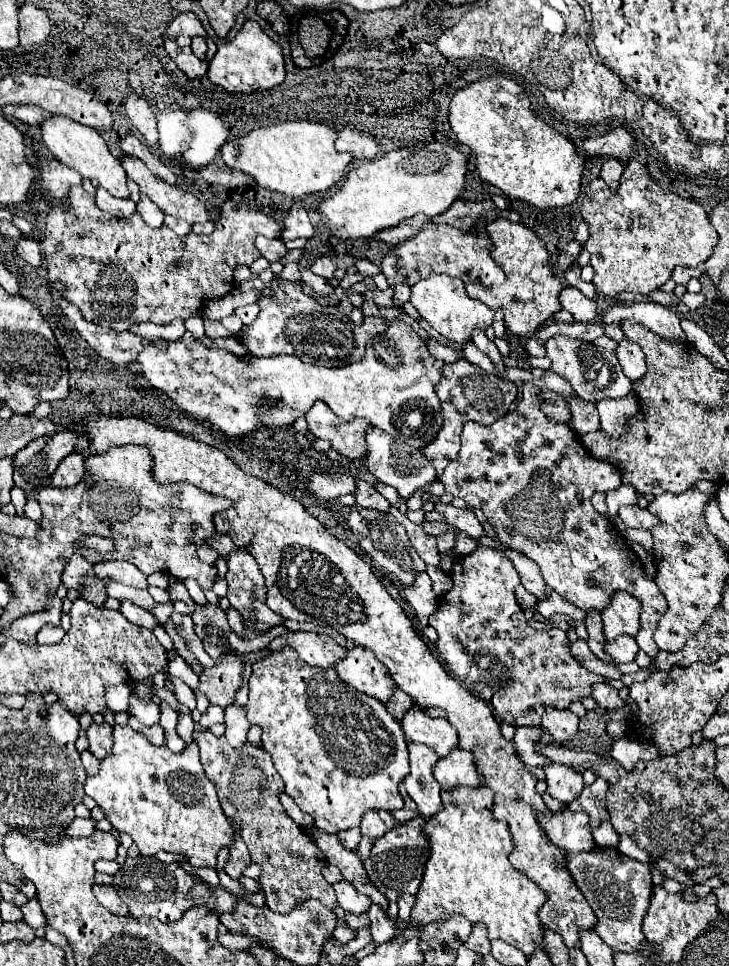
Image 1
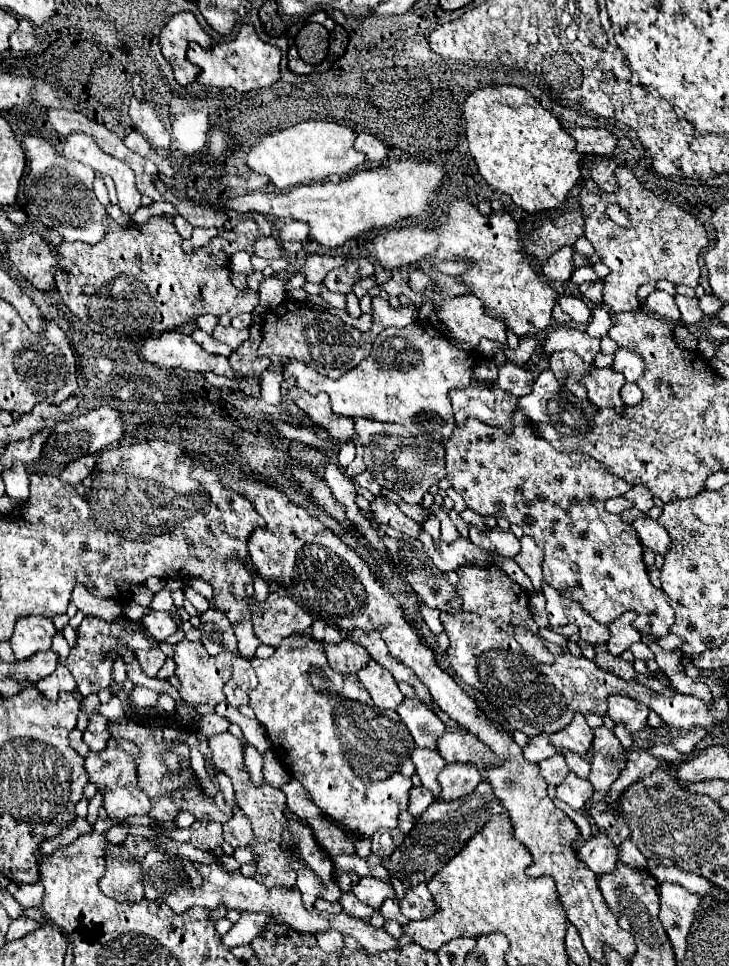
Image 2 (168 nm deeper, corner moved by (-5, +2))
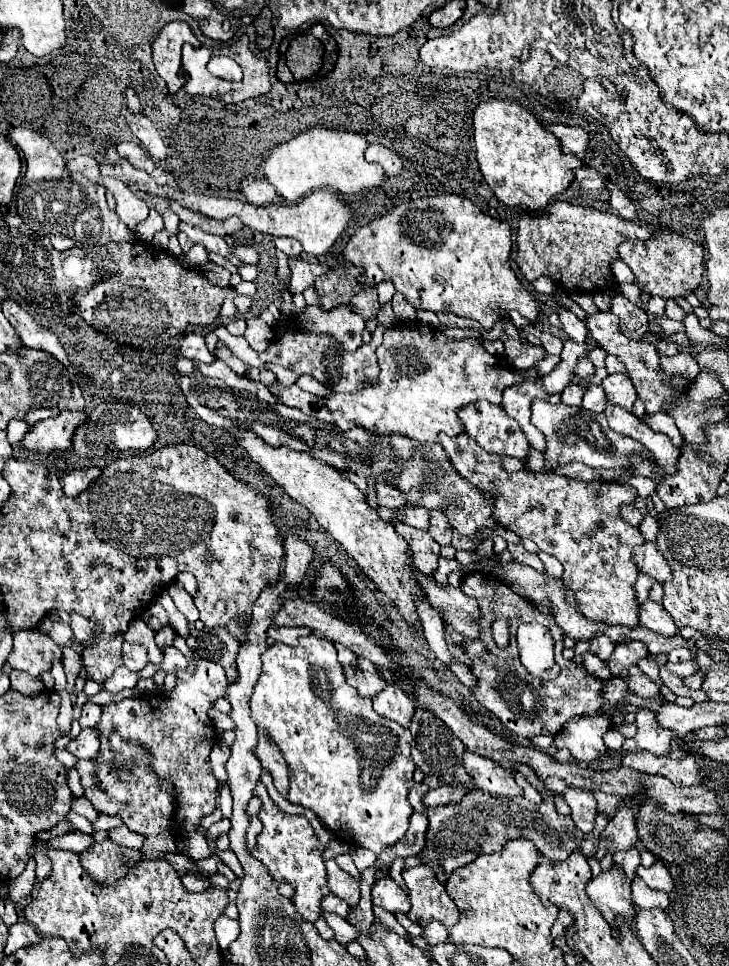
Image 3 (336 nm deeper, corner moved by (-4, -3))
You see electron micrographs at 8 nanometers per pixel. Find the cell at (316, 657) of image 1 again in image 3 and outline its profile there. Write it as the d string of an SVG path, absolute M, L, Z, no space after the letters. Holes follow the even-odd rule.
M358 658L356 666L344 666L344 676L350 686L354 686L364 696L374 696L386 688L380 670L366 658Z

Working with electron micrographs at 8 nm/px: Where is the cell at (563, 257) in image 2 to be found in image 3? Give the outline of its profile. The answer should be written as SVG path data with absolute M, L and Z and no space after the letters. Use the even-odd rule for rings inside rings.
M542 276L542 278L534 280L534 290L540 292L540 294L554 294L556 284L554 284L554 280L550 276Z

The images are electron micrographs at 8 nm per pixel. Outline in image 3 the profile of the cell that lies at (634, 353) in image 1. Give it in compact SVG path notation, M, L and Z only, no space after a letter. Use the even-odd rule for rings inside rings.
M610 374L610 376L606 376L602 386L604 386L606 398L612 404L622 406L624 410L632 410L632 404L636 400L636 390L634 390L634 384L630 382L628 374Z

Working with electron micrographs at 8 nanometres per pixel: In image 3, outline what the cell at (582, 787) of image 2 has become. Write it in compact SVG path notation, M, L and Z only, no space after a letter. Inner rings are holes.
M566 788L564 790L564 800L572 810L572 820L582 832L590 832L594 828L594 816L596 816L596 800L590 792L586 790L574 790Z

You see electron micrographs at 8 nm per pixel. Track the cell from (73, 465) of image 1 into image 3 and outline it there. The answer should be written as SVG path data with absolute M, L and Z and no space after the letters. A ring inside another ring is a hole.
M90 466L90 468L78 468L72 470L68 474L64 474L62 478L62 486L64 486L64 494L66 496L78 496L84 488L88 488L88 484L98 478L102 474L102 470L98 466Z

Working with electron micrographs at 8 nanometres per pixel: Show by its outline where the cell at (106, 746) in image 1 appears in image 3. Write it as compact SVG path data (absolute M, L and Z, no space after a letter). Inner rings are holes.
M82 728L80 736L68 744L68 750L80 760L94 758L98 754L98 748L100 748L100 734L96 728Z

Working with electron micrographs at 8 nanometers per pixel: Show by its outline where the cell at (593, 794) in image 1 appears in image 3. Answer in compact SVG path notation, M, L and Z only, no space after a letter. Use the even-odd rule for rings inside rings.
M636 846L628 848L628 852L614 852L612 858L614 858L614 862L616 862L618 866L622 866L622 870L626 872L628 878L634 878L636 868L640 866L640 852L638 852Z

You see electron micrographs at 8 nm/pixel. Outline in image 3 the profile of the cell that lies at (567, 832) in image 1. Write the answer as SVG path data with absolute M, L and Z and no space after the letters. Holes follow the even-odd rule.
M612 864L610 870L602 872L600 876L590 878L586 884L588 898L602 910L608 920L614 922L614 916L620 914L624 920L630 920L634 914L632 906L632 892L630 892L630 878Z

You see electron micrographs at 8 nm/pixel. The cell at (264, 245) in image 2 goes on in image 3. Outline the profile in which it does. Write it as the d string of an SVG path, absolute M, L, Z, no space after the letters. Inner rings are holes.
M240 244L234 246L234 254L236 254L244 264L258 264L258 258L260 258L260 254L256 254L256 250L254 250L252 246L240 246Z

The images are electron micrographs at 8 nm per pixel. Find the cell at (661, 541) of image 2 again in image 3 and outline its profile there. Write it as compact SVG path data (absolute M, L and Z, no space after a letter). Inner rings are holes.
M644 542L634 550L634 562L638 564L638 568L642 572L646 572L652 580L656 582L668 582L672 576L670 564L666 562L666 558L662 558L662 554L658 552L654 542Z

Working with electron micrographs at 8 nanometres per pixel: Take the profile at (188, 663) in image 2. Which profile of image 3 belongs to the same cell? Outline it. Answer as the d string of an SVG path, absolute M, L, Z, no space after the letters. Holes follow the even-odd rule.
M196 652L194 656L188 660L188 668L186 670L178 670L178 684L172 690L172 694L166 696L140 696L140 698L124 698L122 702L116 704L108 704L104 706L102 718L98 722L98 732L102 736L110 736L112 732L120 732L120 736L124 740L130 742L138 742L142 746L142 750L146 750L146 756L150 758L150 768L154 768L154 772L158 774L158 778L162 780L170 780L172 782L172 792L174 792L174 822L180 828L182 834L190 834L198 828L202 816L212 814L216 808L216 798L218 798L218 786L220 782L212 776L212 770L208 766L208 754L212 750L212 746L216 744L216 730L208 718L208 710L214 706L214 700L218 700L220 696L224 696L228 680L226 674L222 670L222 666L200 658Z

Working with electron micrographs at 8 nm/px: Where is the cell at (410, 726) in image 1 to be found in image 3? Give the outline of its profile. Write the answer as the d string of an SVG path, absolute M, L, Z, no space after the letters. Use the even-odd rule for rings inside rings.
M466 750L462 758L462 766L466 766L466 772L474 778L474 784L480 790L486 790L490 794L500 794L500 796L522 794L522 788L514 780L514 772L498 766L498 762L492 762L490 758Z

